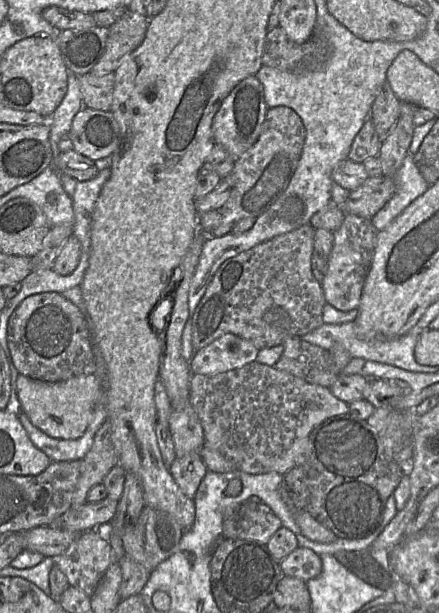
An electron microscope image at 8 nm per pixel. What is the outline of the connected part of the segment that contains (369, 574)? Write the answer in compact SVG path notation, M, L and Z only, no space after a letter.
M369 550L338 551L334 557L347 569L362 577L366 583L384 591L391 588L392 577L390 573L369 554Z

